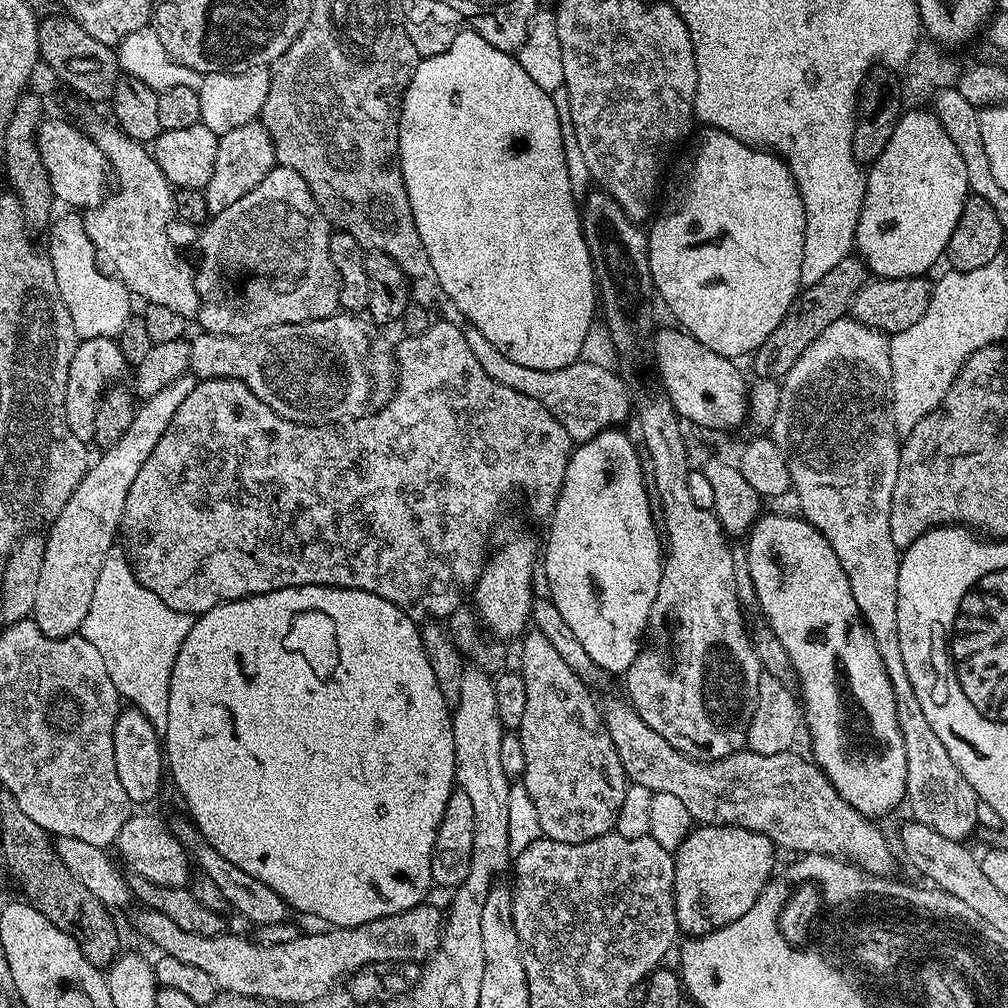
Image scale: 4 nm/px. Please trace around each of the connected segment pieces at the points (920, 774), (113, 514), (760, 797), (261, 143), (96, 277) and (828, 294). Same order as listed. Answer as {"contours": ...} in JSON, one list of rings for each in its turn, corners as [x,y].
{"contours":[[[[899,563],[892,564],[844,564],[844,572],[850,582],[850,590],[854,594],[854,602],[858,602],[860,617],[870,630],[874,642],[878,646],[878,654],[882,654],[882,666],[886,666],[886,674],[890,678],[890,686],[894,690],[894,702],[898,710],[898,728],[902,730],[902,743],[906,746],[906,800],[912,803],[911,819],[922,827],[930,827],[945,838],[956,841],[967,841],[967,836],[976,828],[980,820],[982,805],[975,790],[966,782],[962,770],[954,766],[954,758],[946,754],[946,746],[942,746],[938,734],[924,721],[920,705],[909,688],[907,676],[901,664],[902,646],[898,642],[898,570]]],[[[185,374],[157,394],[145,397],[139,403],[126,432],[112,447],[105,449],[97,461],[95,459],[89,465],[82,482],[75,488],[66,506],[51,521],[44,542],[38,595],[34,597],[31,615],[42,634],[61,640],[75,635],[81,629],[91,606],[98,572],[123,523],[126,495],[129,494],[143,462],[149,458],[196,383],[194,376]]],[[[616,700],[610,701],[606,706],[603,705],[602,715],[604,718],[604,724],[607,726],[607,732],[611,736],[611,740],[614,742],[615,749],[618,750],[619,760],[622,762],[622,766],[625,770],[627,779],[636,785],[645,786],[646,789],[658,793],[670,794],[671,797],[677,798],[678,802],[685,805],[686,810],[689,811],[695,823],[702,826],[710,825],[734,825],[735,828],[750,829],[752,832],[762,833],[764,836],[771,838],[772,843],[779,849],[786,848],[788,850],[796,850],[798,854],[803,853],[815,853],[815,854],[827,854],[827,855],[839,855],[840,851],[843,850],[843,855],[850,856],[848,854],[858,854],[863,867],[868,870],[876,872],[890,872],[894,868],[894,858],[892,852],[888,846],[888,842],[885,836],[873,826],[875,824],[870,821],[867,817],[861,815],[860,812],[854,810],[853,807],[841,798],[837,791],[834,790],[832,784],[826,779],[825,774],[817,765],[815,761],[809,760],[803,755],[797,754],[796,751],[779,752],[778,754],[760,755],[754,752],[752,749],[743,748],[736,751],[734,754],[730,754],[725,759],[718,759],[716,761],[698,761],[690,759],[690,757],[682,754],[680,751],[674,749],[674,746],[670,745],[670,742],[666,741],[662,735],[655,733],[654,730],[650,729],[646,723],[642,722],[639,714],[634,711],[630,704],[625,701],[618,702]]],[[[253,122],[246,126],[238,126],[238,130],[223,133],[218,139],[218,154],[214,160],[214,174],[210,182],[203,188],[204,197],[208,203],[209,215],[216,215],[226,206],[234,206],[242,194],[250,194],[266,174],[273,171],[274,157],[272,154],[272,139],[263,123]]],[[[76,210],[65,212],[65,216],[60,216],[57,220],[55,217],[51,221],[50,227],[46,232],[46,235],[48,235],[46,251],[50,262],[54,266],[54,278],[58,282],[58,290],[60,291],[62,302],[70,314],[74,330],[81,341],[94,338],[119,338],[126,326],[126,322],[133,319],[132,302],[134,302],[134,296],[131,292],[128,292],[122,282],[115,280],[113,277],[107,277],[99,268],[99,262],[95,260],[95,246],[91,244],[91,240],[87,236],[84,216]]],[[[857,255],[846,256],[822,280],[805,287],[793,301],[778,327],[752,356],[754,373],[757,377],[782,378],[791,366],[805,353],[805,350],[821,336],[828,325],[845,317],[851,309],[851,303],[857,291],[866,285],[870,273],[863,260]]]]}

